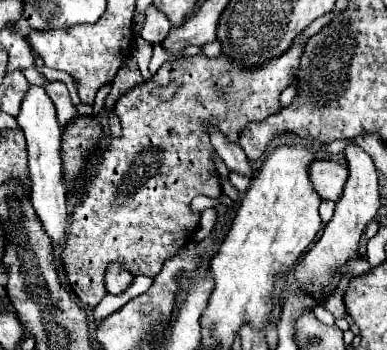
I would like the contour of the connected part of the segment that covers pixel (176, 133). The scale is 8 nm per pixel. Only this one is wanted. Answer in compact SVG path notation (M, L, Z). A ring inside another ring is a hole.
M302 31L294 39L292 47L282 53L282 57L274 57L270 61L264 61L262 65L254 65L254 69L238 65L238 61L230 61L230 57L226 55L202 57L204 53L200 53L194 57L168 61L150 81L134 87L118 99L114 111L118 113L122 123L122 137L112 139L110 147L104 153L104 159L96 167L96 177L86 183L84 199L80 205L74 207L70 235L62 251L68 281L84 305L94 307L106 295L104 275L110 263L118 261L120 265L128 265L128 271L132 275L154 277L156 273L160 273L166 259L174 257L178 249L190 243L200 221L200 213L190 213L190 201L196 195L222 195L220 175L214 165L216 151L212 149L208 127L218 127L218 131L222 131L228 141L238 143L238 137L248 123L264 121L266 117L280 113L280 93L296 77L306 41L308 37L304 37Z

